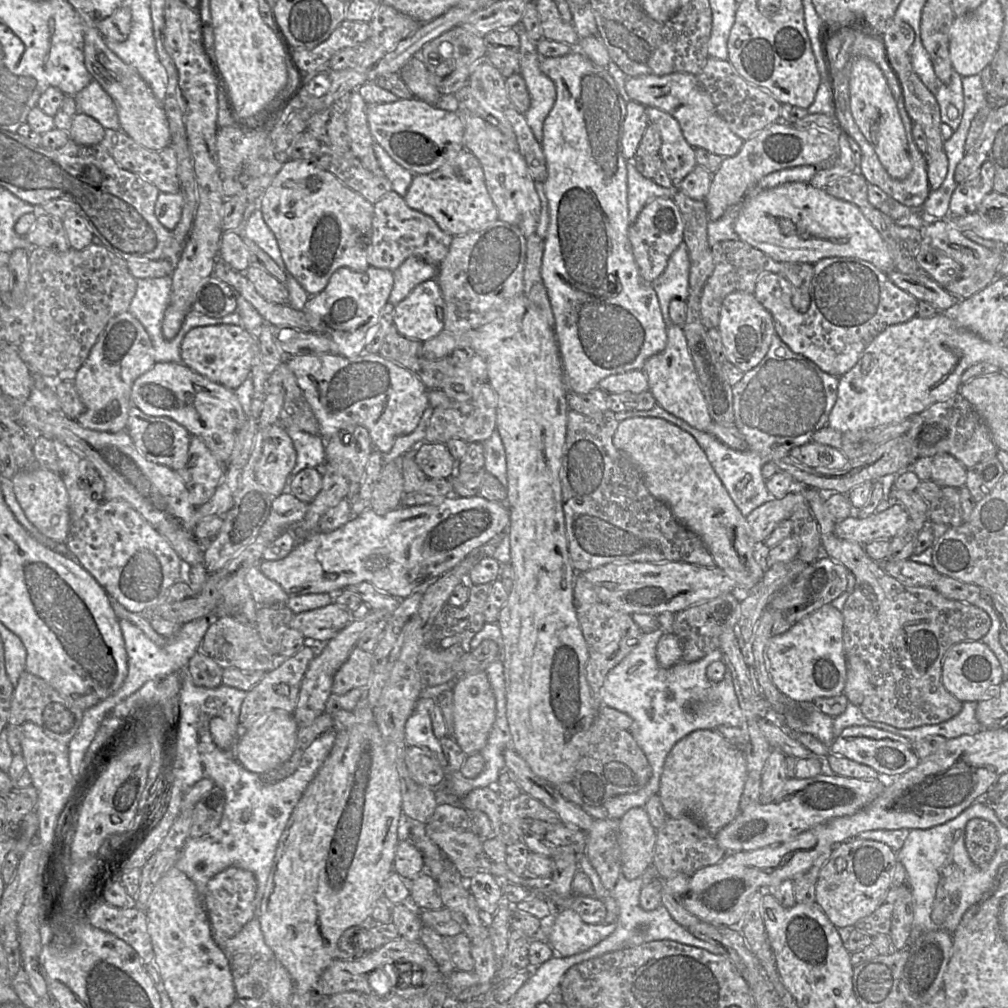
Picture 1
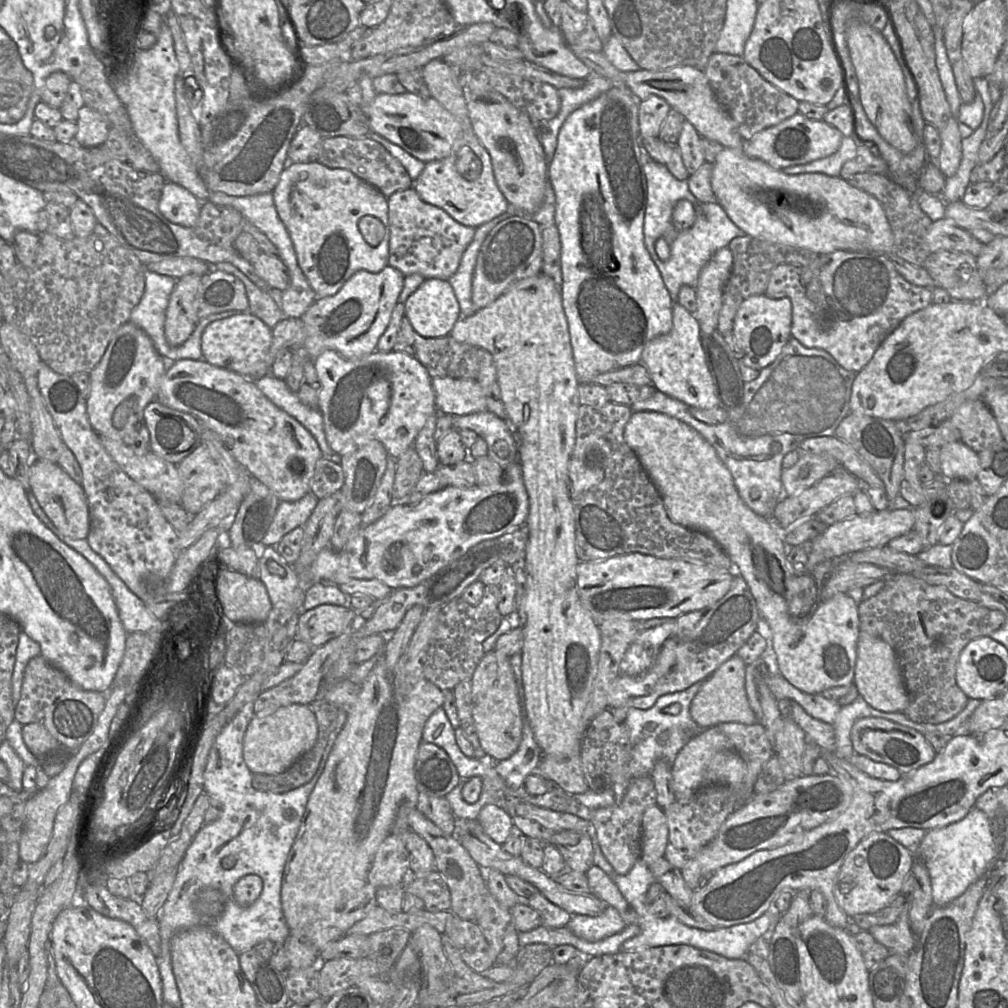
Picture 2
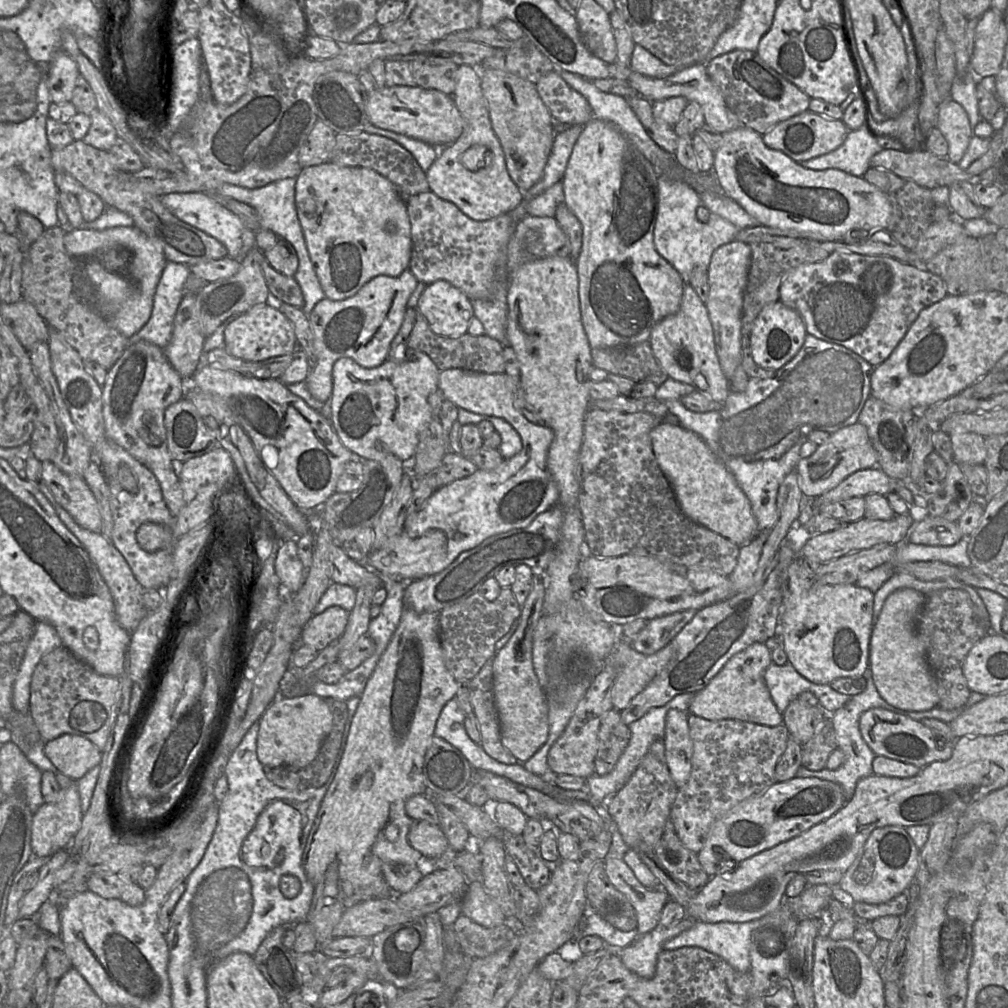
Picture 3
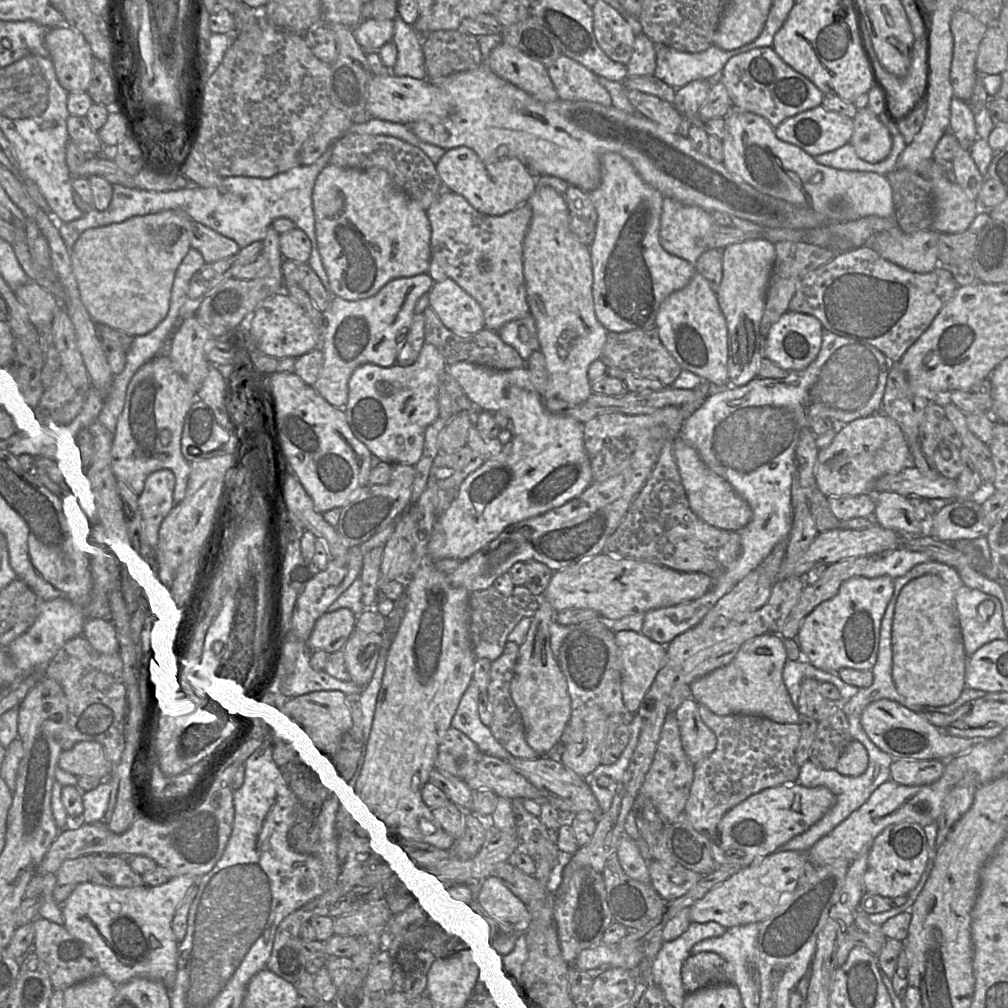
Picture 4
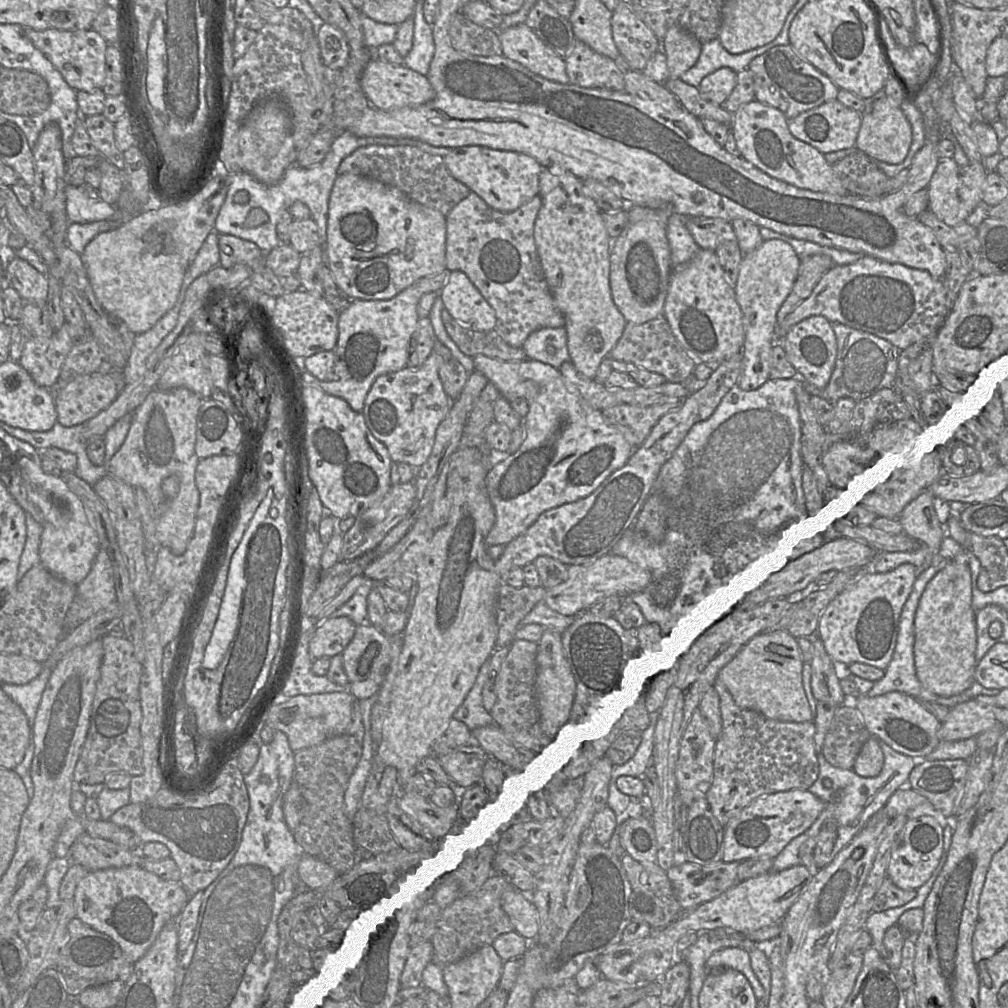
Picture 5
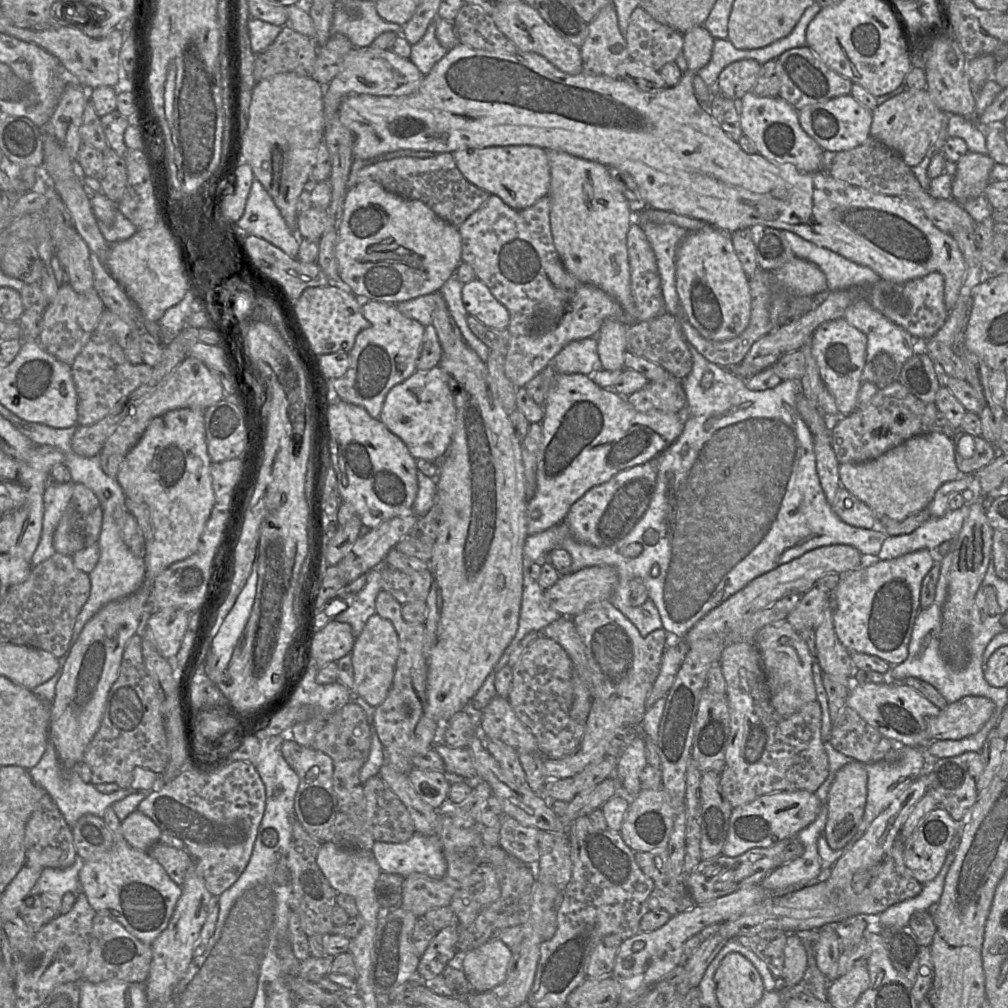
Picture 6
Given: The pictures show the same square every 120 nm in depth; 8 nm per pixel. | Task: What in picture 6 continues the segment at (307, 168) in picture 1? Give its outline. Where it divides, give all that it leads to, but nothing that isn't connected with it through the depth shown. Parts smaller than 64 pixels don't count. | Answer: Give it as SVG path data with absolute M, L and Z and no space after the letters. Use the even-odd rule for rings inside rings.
M358 183L347 190L343 205L343 215L338 229L335 256L338 264L338 277L344 284L342 286L349 288L355 296L367 297L371 301L397 304L422 295L436 293L450 279L462 262L461 252L462 239L458 226L455 226L438 216L425 203L392 193L374 183Z

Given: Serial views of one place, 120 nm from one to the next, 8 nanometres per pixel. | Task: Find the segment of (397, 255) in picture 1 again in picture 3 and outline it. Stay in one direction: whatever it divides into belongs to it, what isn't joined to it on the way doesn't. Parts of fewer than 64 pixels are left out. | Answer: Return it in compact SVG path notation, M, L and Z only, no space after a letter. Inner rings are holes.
M432 192L406 200L411 225L412 253L408 270L419 282L429 285L444 280L462 291L470 300L505 301L510 283L507 247L518 221L502 215L487 221L466 216L453 203Z

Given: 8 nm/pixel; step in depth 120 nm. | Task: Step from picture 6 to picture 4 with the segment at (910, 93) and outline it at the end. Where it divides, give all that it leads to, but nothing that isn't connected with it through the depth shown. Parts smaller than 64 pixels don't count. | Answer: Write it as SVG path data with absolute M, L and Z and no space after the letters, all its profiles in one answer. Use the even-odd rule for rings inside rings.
M867 107L858 110L854 122L851 144L857 155L869 163L883 161L892 148L889 129Z

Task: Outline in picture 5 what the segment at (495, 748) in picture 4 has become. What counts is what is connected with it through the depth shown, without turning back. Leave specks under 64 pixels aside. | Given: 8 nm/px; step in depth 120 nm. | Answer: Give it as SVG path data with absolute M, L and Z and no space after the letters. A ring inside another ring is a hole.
M489 660L481 667L476 682L468 694L464 704L454 715L454 719L465 723L472 731L493 725L494 718L484 705L483 691L490 670Z

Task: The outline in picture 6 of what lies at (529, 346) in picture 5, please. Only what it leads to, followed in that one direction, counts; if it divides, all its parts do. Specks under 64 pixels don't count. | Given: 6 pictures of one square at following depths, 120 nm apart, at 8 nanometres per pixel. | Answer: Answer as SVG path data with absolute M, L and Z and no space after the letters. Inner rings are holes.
M596 338L570 342L552 359L550 366L557 372L585 375L602 370Z

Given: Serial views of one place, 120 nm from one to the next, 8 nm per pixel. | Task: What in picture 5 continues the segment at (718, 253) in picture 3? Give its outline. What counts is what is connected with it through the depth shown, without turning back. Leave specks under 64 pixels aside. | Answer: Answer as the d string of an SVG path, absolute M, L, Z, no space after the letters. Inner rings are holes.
M766 240L757 249L744 254L735 283L735 297L741 308L744 343L741 350L742 371L737 384L753 391L769 380L772 349L777 336L777 313L793 289L801 257L781 240Z

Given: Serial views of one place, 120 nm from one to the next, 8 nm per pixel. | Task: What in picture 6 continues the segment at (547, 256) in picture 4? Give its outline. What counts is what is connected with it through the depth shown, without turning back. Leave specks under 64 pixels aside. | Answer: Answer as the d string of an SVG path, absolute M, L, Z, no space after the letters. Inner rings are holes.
M547 151L550 166L551 200L550 226L554 246L565 269L582 283L591 284L613 297L626 314L634 317L631 294L631 271L627 251L628 232L634 223L635 213L623 191L623 184L611 169L603 164L571 156L565 152ZM617 319L606 321L595 336L602 370L624 370L629 326Z

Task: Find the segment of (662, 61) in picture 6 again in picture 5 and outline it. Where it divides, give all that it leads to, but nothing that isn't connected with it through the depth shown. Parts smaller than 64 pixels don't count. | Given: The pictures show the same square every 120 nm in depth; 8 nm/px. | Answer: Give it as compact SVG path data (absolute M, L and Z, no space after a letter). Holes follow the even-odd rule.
M622 1L611 16L612 37L615 45L632 70L642 71L649 59L661 50L661 44L653 31Z

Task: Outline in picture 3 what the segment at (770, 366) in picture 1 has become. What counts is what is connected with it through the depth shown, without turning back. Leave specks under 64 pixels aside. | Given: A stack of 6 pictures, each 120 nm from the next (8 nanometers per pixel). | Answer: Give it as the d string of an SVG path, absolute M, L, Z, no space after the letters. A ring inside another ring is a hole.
M807 334L803 346L798 351L798 353L787 364L775 371L774 377L769 379L750 378L746 389L743 392L730 393L726 400L722 403L722 407L719 410L698 413L686 409L682 405L680 399L694 392L695 388L691 385L670 378L668 378L665 382L658 386L654 397L657 400L665 403L668 409L668 414L673 415L681 426L697 434L706 443L706 445L714 453L714 455L734 475L738 485L740 486L751 504L752 513L758 524L759 532L762 532L766 529L771 528L777 520L776 499L779 486L788 475L788 473L795 469L797 462L801 459L799 456L799 452L801 446L808 441L809 434L814 430L822 430L832 434L844 427L858 422L859 415L865 403L871 397L871 374L874 368L874 366L872 366L855 352L841 345L829 343Z

